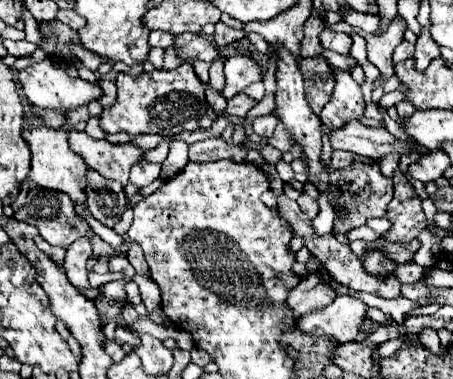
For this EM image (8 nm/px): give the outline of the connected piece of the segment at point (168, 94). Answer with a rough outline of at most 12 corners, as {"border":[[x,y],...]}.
{"border":[[191,64],[117,74],[109,134],[195,130],[205,90]]}

